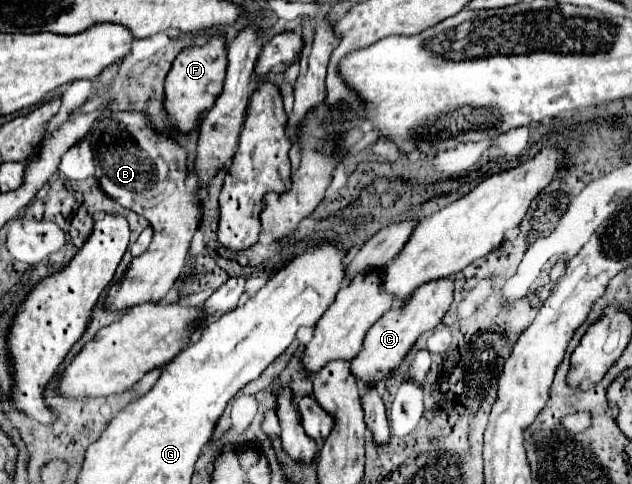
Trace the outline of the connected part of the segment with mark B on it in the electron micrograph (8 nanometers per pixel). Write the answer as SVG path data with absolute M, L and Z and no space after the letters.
M119 112L115 124L93 134L93 156L97 166L97 180L105 194L121 206L143 214L155 228L151 246L139 258L133 258L123 278L115 282L105 298L105 308L113 312L127 312L143 302L159 302L173 288L183 274L187 250L193 234L199 228L201 204L195 192L187 192L185 150L171 138L157 134L147 124L139 124L143 114Z

